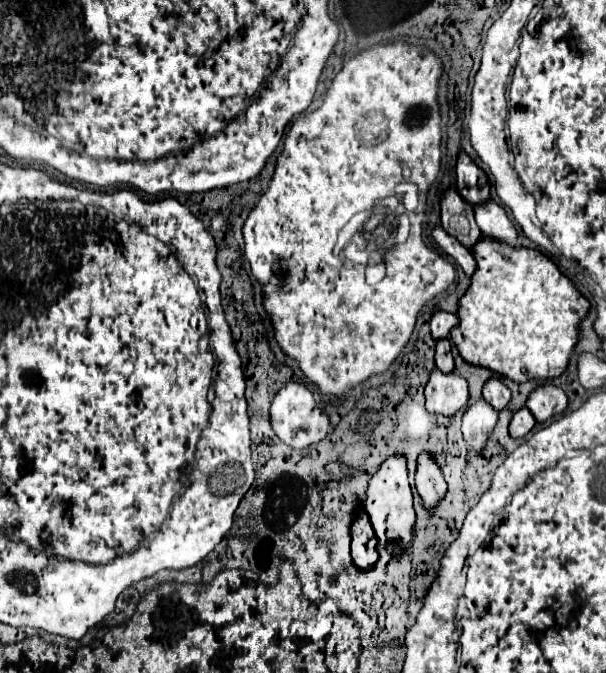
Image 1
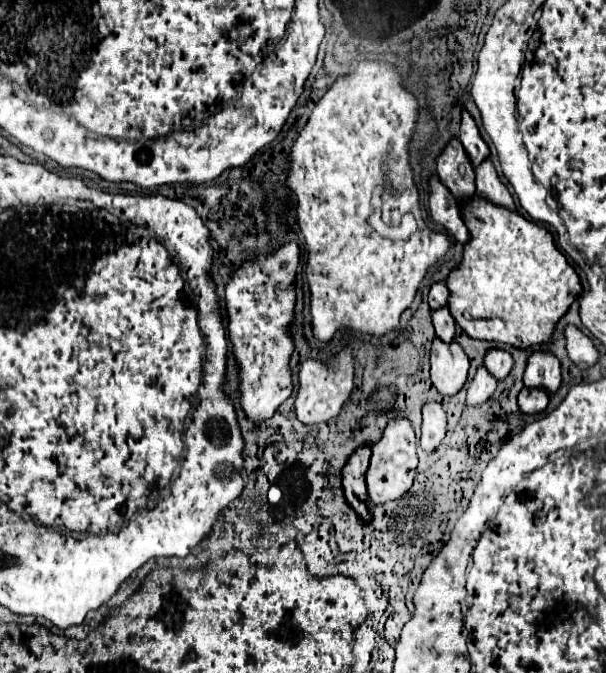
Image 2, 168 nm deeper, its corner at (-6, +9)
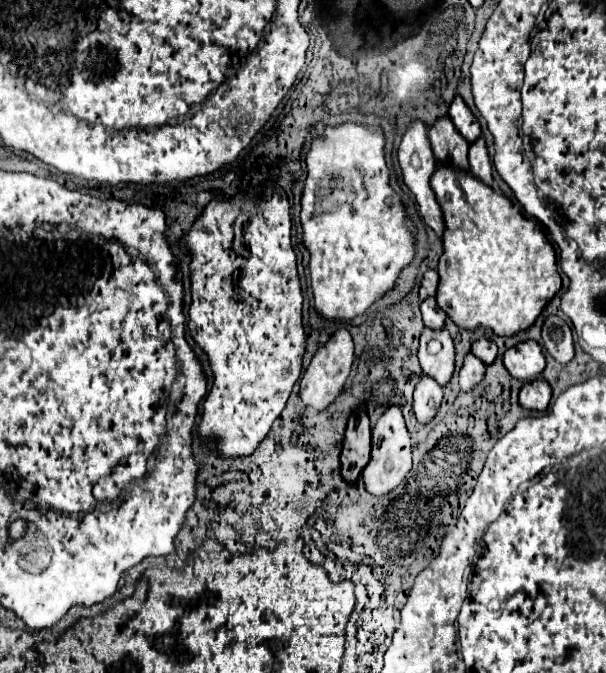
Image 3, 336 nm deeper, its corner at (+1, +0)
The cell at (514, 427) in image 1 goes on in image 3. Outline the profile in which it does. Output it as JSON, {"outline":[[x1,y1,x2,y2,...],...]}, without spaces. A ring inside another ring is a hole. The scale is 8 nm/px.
{"outline":[[534,380,522,386,520,396,518,396,518,404,526,410,536,410,536,412,544,412,548,408,552,390,548,386,546,380]]}

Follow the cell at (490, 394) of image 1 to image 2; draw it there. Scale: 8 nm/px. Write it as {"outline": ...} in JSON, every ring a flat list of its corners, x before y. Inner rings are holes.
{"outline":[[489,349,485,353,485,365,491,375,495,375,497,379,505,379,513,367,513,359,505,349]]}

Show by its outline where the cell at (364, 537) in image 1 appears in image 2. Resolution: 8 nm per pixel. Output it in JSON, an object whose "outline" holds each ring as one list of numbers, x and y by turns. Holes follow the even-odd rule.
{"outline":[[363,445,349,457,349,461,343,467,345,497,363,521,371,519,371,513,367,509,367,503,365,503,367,501,365,473,367,473,367,467,369,467,369,457,371,457,371,447]]}

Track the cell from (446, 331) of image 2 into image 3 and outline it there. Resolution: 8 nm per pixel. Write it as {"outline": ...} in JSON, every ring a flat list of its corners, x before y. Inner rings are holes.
{"outline":[[428,298,420,304,420,310,422,310,422,318,424,318,424,324,432,330,442,330,444,328,444,322,446,322,446,314,438,308,436,300,434,298]]}

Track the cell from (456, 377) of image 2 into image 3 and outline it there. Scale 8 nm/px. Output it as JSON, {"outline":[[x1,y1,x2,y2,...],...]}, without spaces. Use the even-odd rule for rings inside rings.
{"outline":[[424,328,420,336,418,360,424,374,434,378,442,388,450,382,456,360,454,360,454,344,446,328,440,332,430,332,430,328]]}

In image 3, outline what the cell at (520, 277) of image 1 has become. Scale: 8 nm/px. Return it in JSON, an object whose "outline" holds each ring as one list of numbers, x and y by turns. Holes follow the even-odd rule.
{"outline":[[436,166,432,188,446,222,444,254,438,266,438,306,466,330,484,326,498,336,528,330,562,288,556,252,540,230,540,222,522,216,500,192,484,188,468,172,450,166]]}

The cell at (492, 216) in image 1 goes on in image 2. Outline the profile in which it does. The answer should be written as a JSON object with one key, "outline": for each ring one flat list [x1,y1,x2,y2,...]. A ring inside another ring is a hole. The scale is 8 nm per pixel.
{"outline":[[485,159,477,169,477,195,493,201,495,205,501,205,501,207,507,207,507,209,515,209,515,203,513,203,513,197,511,193,507,191,507,187,501,183,491,159]]}

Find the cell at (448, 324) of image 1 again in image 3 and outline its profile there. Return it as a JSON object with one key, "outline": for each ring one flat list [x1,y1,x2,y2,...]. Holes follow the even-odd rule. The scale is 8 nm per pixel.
{"outline":[[428,270,422,278,422,286,420,286,420,300,426,300,430,296,436,296,438,292,438,272,436,270]]}

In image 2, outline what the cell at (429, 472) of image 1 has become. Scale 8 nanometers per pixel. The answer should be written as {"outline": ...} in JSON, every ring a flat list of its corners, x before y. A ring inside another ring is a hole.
{"outline":[[427,401,423,405,423,427,421,427,421,447,433,451,445,437,445,409,439,401]]}

